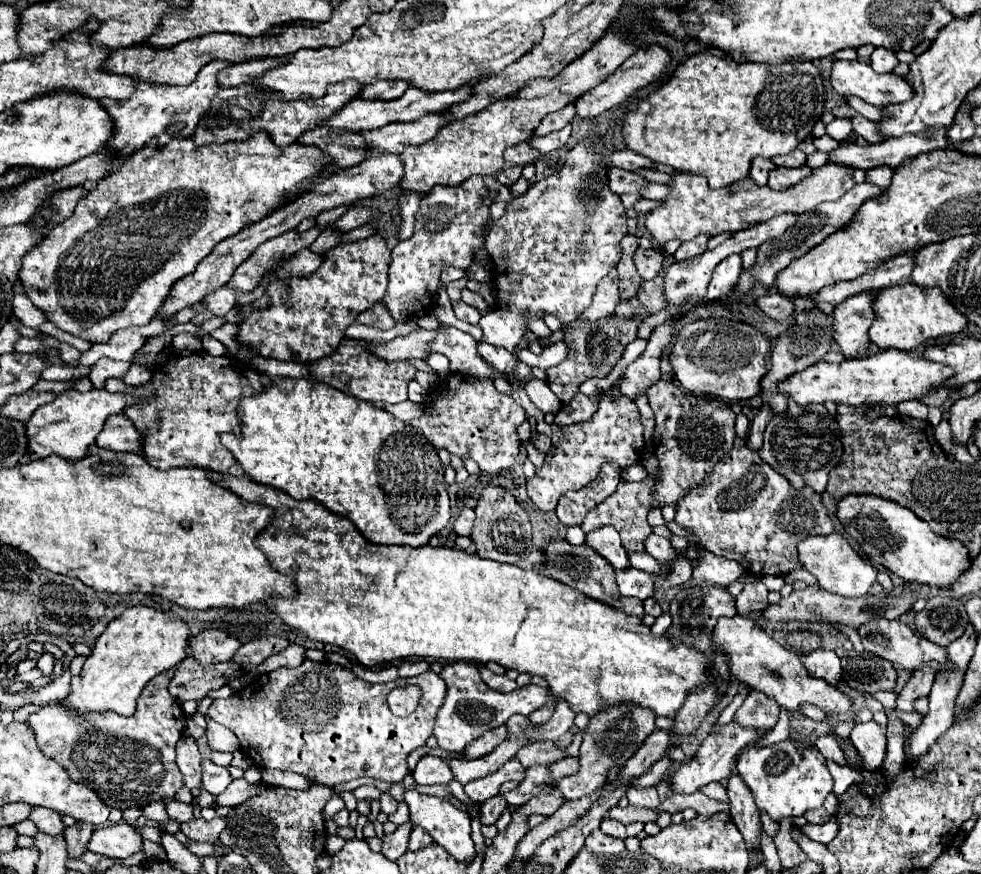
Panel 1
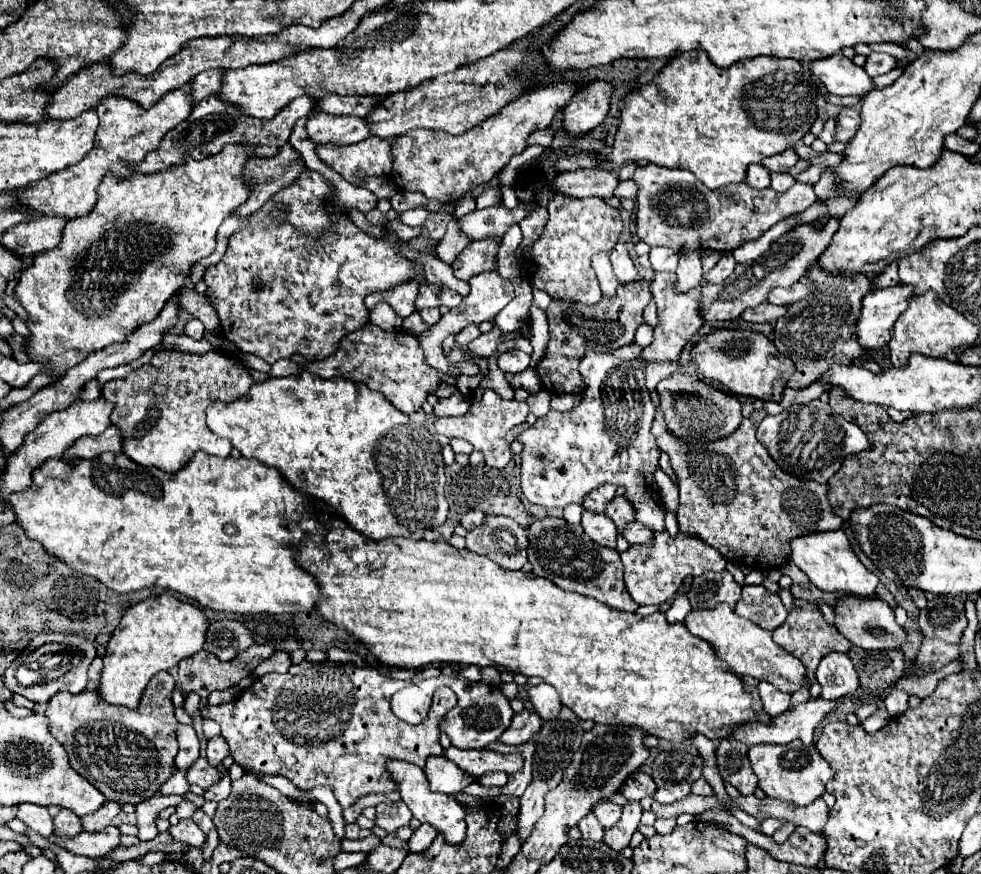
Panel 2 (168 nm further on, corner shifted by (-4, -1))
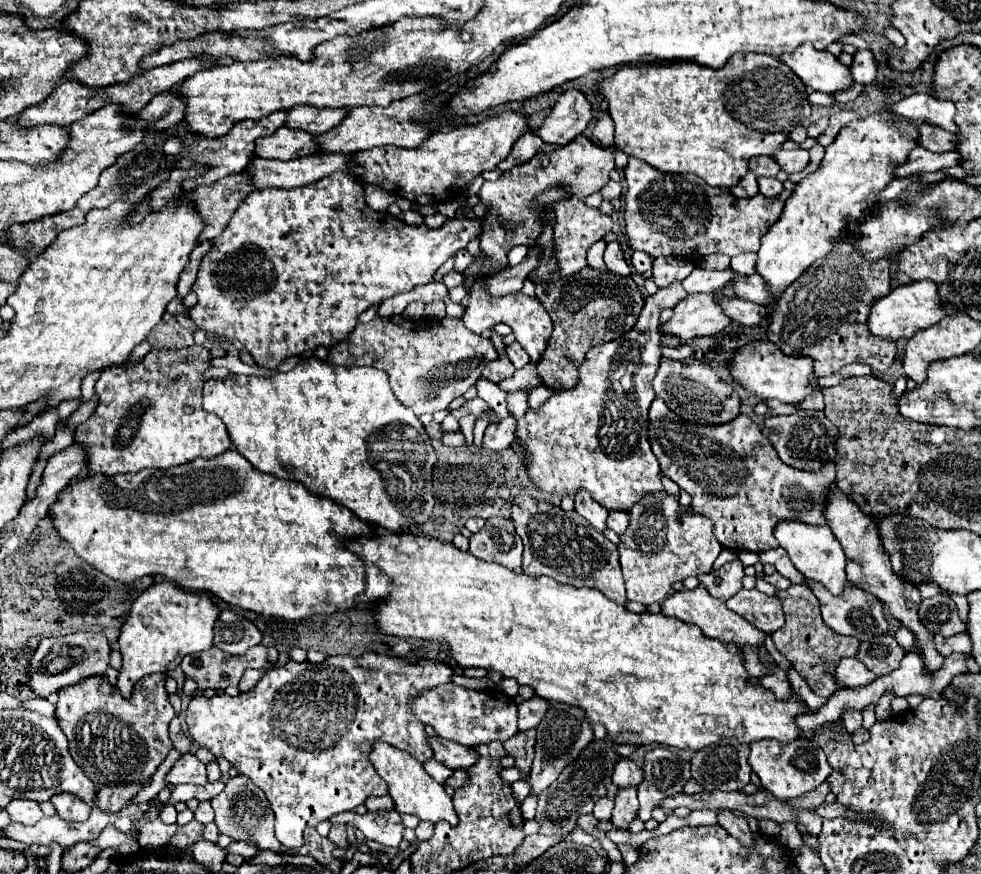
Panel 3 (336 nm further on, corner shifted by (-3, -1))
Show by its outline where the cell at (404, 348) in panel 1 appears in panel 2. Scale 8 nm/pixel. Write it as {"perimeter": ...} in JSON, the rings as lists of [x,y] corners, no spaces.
{"perimeter":[[[494,271],[494,273],[480,273],[478,277],[474,277],[474,281],[470,281],[470,295],[468,297],[464,297],[464,301],[462,301],[462,305],[460,307],[456,307],[456,309],[450,309],[446,315],[442,315],[442,319],[436,323],[436,325],[432,325],[432,327],[428,327],[422,335],[418,335],[418,341],[420,341],[420,347],[422,347],[422,351],[424,351],[424,357],[426,357],[426,363],[432,367],[432,369],[436,369],[436,371],[440,371],[440,373],[450,373],[450,375],[478,375],[480,373],[480,369],[478,369],[478,365],[476,363],[450,363],[446,357],[444,357],[444,353],[442,353],[442,341],[448,337],[448,335],[456,335],[456,333],[460,333],[464,327],[468,327],[468,325],[472,325],[472,323],[482,323],[482,321],[494,321],[494,317],[510,303],[514,299],[514,285],[508,281],[508,279],[504,279],[504,277],[500,277],[500,273],[498,271]]]}

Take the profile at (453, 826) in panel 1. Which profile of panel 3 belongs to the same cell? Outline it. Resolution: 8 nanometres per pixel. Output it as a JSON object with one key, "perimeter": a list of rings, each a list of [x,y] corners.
{"perimeter":[[[377,741],[377,743],[373,743],[373,747],[369,751],[369,761],[373,763],[375,771],[387,781],[389,795],[395,803],[395,809],[401,815],[409,813],[409,815],[417,815],[419,819],[431,821],[431,823],[449,821],[451,825],[457,825],[459,819],[453,809],[451,797],[445,793],[445,787],[441,783],[437,783],[431,775],[427,775],[423,765],[419,761],[415,761],[409,753],[393,747],[393,745],[387,745],[383,741]]]}

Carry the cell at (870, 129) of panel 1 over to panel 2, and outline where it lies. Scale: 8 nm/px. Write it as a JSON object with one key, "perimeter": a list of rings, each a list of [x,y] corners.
{"perimeter":[[[842,109],[838,115],[838,133],[836,139],[838,141],[850,141],[860,125],[860,113],[856,109]]]}

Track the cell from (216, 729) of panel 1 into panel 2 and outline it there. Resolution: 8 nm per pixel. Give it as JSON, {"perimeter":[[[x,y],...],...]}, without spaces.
{"perimeter":[[[216,735],[216,737],[208,739],[208,745],[206,745],[206,757],[208,757],[208,761],[210,761],[212,765],[218,765],[218,763],[220,763],[224,757],[228,757],[228,755],[230,755],[230,747],[226,745],[224,737]]]}

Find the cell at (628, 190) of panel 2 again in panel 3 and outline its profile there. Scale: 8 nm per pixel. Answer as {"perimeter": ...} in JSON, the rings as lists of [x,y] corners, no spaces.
{"perimeter":[[[609,181],[603,189],[601,189],[601,195],[603,195],[603,199],[607,199],[607,201],[611,201],[611,199],[619,199],[621,197],[621,183],[619,181]]]}

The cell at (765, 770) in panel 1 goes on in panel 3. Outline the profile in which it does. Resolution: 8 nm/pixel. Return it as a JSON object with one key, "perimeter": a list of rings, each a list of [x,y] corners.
{"perimeter":[[[799,737],[793,743],[779,743],[773,739],[765,739],[751,743],[749,747],[751,747],[749,765],[759,775],[761,787],[771,791],[777,799],[801,797],[803,793],[817,789],[833,771],[823,749],[813,739]]]}

